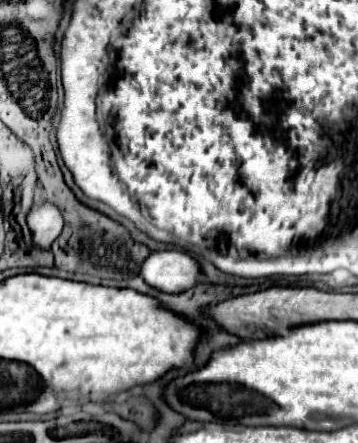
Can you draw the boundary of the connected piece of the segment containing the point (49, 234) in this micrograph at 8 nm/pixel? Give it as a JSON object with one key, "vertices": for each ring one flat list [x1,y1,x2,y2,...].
{"vertices":[[43,203,37,209,31,209,27,215,27,225,31,229,33,243,39,249,49,249,63,229,63,217,55,205]]}

